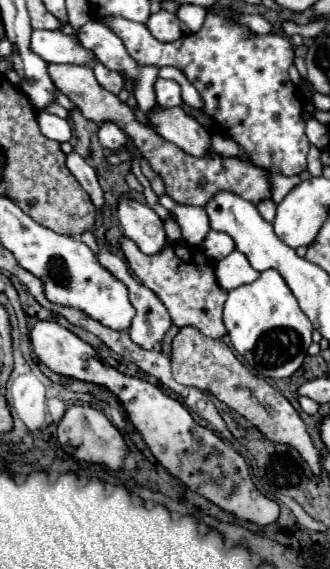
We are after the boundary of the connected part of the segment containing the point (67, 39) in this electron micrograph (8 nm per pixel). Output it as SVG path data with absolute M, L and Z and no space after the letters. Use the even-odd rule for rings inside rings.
M34 30L30 48L48 64L92 64L94 56L62 30Z

